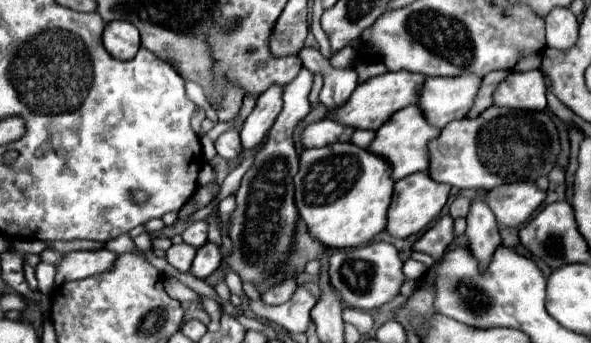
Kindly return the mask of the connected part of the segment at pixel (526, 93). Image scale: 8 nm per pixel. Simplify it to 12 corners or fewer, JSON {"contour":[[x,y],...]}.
{"contour":[[541,70],[511,74],[495,92],[497,106],[545,110]]}

